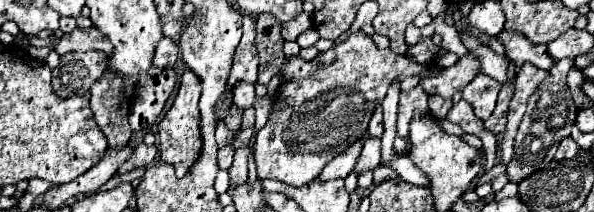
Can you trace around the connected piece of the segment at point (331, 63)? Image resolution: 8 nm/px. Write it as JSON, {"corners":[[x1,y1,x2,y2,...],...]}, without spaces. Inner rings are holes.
{"corners":[[362,31,352,33,344,43,320,53,314,61,304,61,298,55,290,57,284,69,286,81,278,87,278,97,286,97,286,101,278,109,274,101,268,123,256,133,254,159,258,177,276,179,292,187,310,183,330,159,364,137,374,103,376,99,384,99,392,81,414,73,420,73,424,79,438,75,440,69,434,67,430,71,410,57,396,55,390,49,378,49]]}

